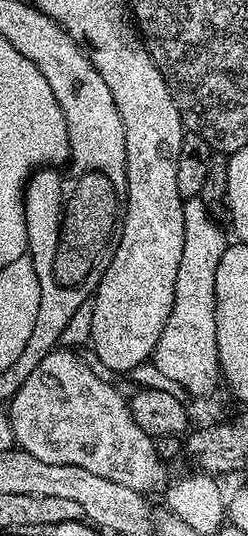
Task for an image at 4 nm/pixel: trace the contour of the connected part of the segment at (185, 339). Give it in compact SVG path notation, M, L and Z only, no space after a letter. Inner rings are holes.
M191 197L183 207L183 259L179 259L179 275L175 275L175 303L171 307L171 315L167 319L167 327L163 327L163 335L159 335L159 343L155 343L151 362L159 371L167 375L173 382L179 383L186 394L192 397L209 397L217 389L217 381L222 380L221 364L217 358L217 336L215 335L215 271L219 268L219 259L223 259L223 251L227 244L225 233L216 225L214 214L209 212L200 197Z

